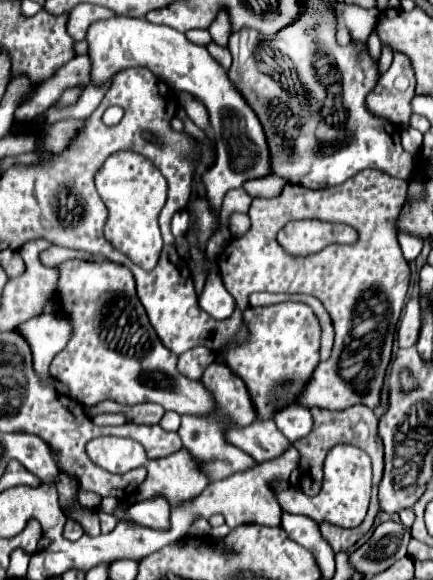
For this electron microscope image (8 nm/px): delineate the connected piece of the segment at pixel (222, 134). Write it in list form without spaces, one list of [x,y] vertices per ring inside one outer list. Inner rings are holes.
[[[112,16],[108,20],[94,22],[88,32],[88,56],[90,56],[90,80],[108,82],[114,74],[126,68],[148,68],[162,80],[166,80],[174,90],[194,94],[210,114],[210,126],[216,138],[216,164],[202,174],[204,188],[208,192],[208,204],[216,210],[216,222],[220,220],[222,198],[230,188],[242,186],[250,178],[260,178],[268,174],[268,146],[262,126],[240,96],[240,92],[228,80],[226,70],[208,54],[204,46],[188,42],[182,32],[168,26],[158,26],[146,22],[144,18]]]

